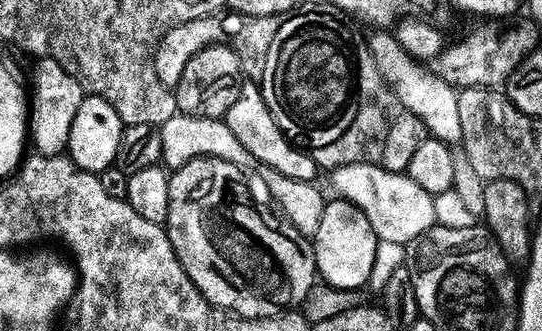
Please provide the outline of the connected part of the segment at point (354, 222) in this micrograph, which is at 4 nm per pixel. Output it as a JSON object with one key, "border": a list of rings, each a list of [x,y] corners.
{"border":[[[334,199],[325,208],[320,228],[313,240],[316,271],[322,281],[339,290],[364,289],[373,272],[378,239],[368,216],[346,199]]]}

